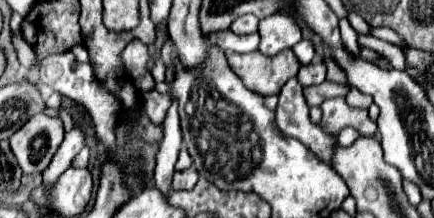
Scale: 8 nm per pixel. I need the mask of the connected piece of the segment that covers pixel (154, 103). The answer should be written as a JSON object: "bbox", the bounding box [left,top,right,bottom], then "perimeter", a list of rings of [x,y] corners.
{"bbox":[144,88,172,124],"perimeter":[[[156,88],[150,90],[150,94],[146,94],[146,102],[144,102],[144,110],[148,114],[148,118],[154,124],[162,124],[166,118],[166,112],[170,108],[172,100],[168,94],[160,94]]]}

